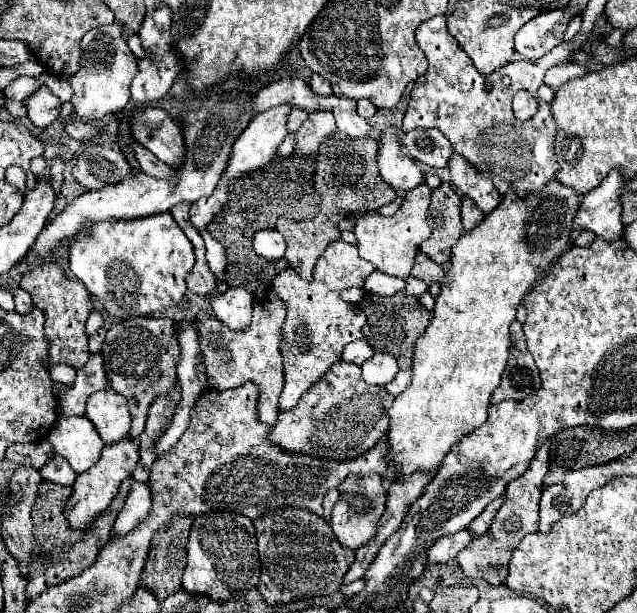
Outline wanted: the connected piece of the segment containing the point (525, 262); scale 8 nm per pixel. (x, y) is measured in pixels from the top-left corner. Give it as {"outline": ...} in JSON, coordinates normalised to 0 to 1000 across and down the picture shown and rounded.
{"outline":[[[873,292],[857,299],[848,315],[832,315],[823,325],[813,321],[813,315],[797,312],[785,334],[772,341],[741,377],[725,380],[719,396],[710,403],[706,436],[694,455],[694,478],[684,488],[678,524],[650,563],[647,625],[637,641],[625,644],[609,667],[612,749],[631,762],[628,775],[644,775],[656,765],[684,772],[706,729],[716,726],[735,703],[754,697],[763,687],[769,644],[782,631],[785,608],[797,589],[797,537],[810,520],[810,504],[845,458],[848,442],[889,413],[892,383],[911,331],[914,321]]]}

